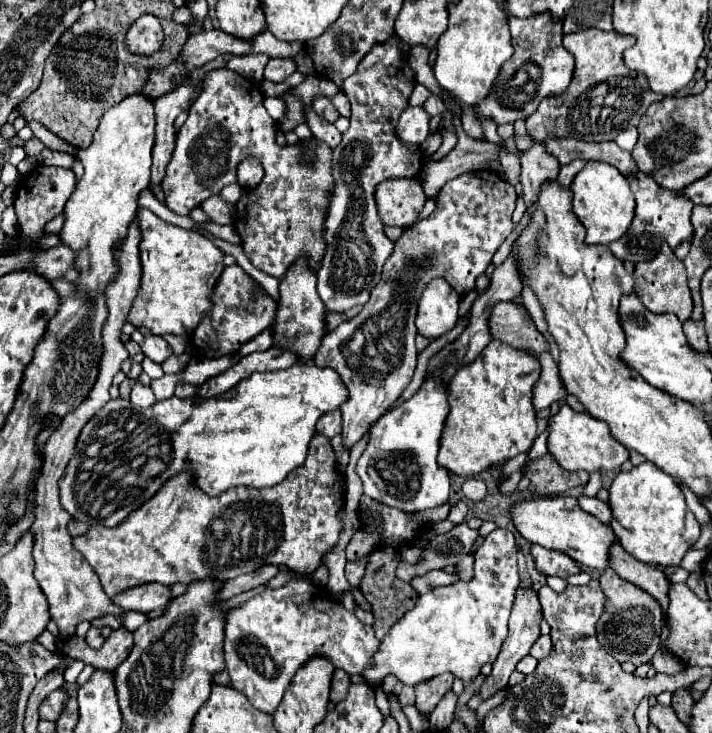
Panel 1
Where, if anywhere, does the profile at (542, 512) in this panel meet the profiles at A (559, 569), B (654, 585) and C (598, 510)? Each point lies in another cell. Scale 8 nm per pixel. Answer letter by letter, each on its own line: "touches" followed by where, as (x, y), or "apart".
A: touches (558, 550)
B: touches (609, 553)
C: touches (591, 514)

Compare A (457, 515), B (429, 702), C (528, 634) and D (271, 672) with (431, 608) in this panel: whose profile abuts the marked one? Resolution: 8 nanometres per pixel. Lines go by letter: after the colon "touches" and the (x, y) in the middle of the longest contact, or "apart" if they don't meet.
A: apart
B: touches (435, 676)
C: touches (508, 622)
D: touches (372, 658)

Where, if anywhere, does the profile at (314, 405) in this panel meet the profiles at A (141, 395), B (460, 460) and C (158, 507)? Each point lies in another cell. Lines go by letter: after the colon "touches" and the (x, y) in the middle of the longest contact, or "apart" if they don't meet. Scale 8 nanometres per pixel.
A: touches (141, 407)
B: apart
C: touches (204, 490)

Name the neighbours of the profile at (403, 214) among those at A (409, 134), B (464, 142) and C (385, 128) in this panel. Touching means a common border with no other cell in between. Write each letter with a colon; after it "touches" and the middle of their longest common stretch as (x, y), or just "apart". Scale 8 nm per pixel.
A: apart
B: touches (424, 190)
C: touches (375, 193)

